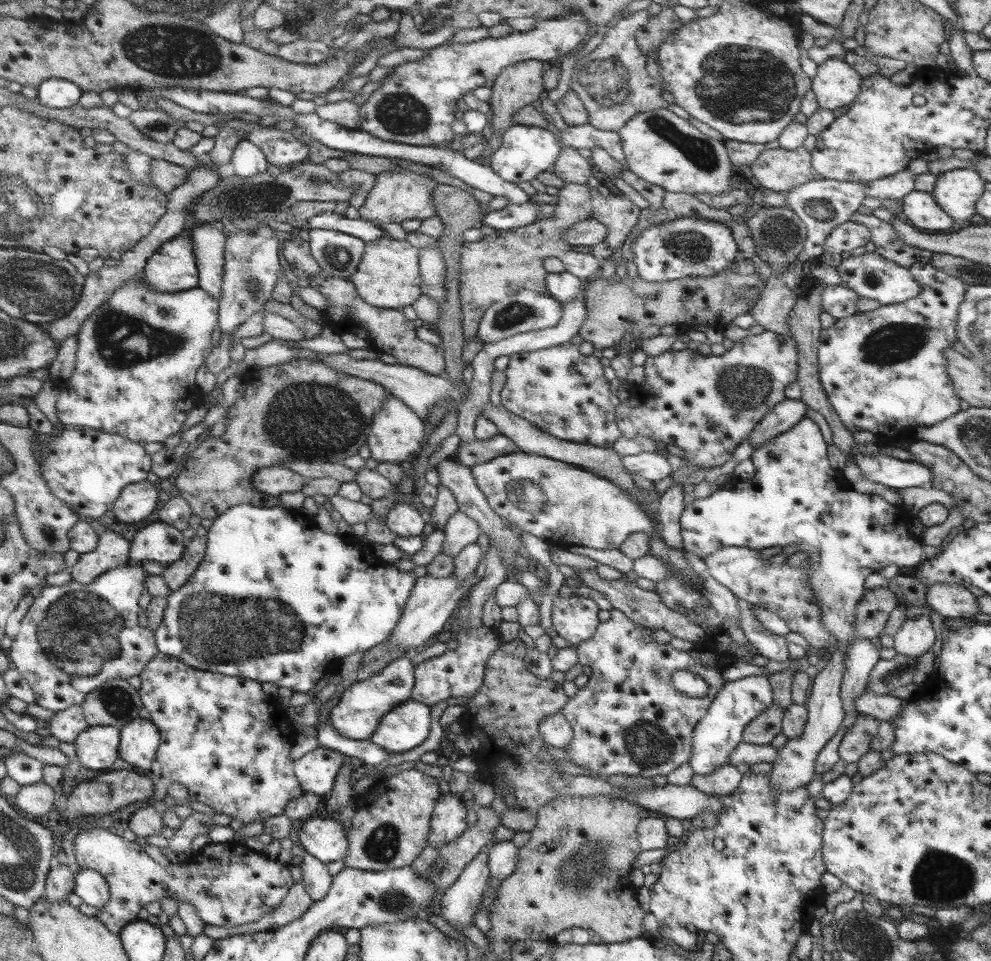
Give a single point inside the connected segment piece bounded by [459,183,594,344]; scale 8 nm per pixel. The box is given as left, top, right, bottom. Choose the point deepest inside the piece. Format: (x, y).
(503, 262)

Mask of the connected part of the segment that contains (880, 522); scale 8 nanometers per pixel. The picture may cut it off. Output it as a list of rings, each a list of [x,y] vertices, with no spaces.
[[[802,418],[788,432],[754,449],[750,459],[756,468],[752,479],[736,482],[736,486],[730,490],[719,489],[711,496],[695,499],[692,504],[686,505],[680,519],[683,548],[702,560],[707,554],[727,546],[744,546],[760,551],[762,548],[796,544],[800,552],[808,552],[808,559],[802,567],[810,572],[807,574],[810,576],[809,585],[819,606],[820,619],[824,629],[834,636],[834,645],[845,648],[846,670],[843,672],[841,698],[845,711],[850,713],[855,710],[855,698],[868,690],[872,669],[881,659],[878,648],[870,639],[859,637],[854,629],[857,608],[866,591],[866,576],[890,564],[915,568],[917,563],[925,560],[925,544],[920,537],[916,538],[916,531],[909,532],[910,522],[917,522],[917,517],[910,516],[904,505],[888,502],[880,495],[858,494],[848,490],[844,482],[840,482],[840,476],[830,468],[826,442],[820,428],[810,418]]]

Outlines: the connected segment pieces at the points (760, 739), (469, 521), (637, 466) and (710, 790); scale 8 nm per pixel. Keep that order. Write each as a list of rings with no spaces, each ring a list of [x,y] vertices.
[[[773,704],[761,712],[742,733],[742,741],[750,744],[771,744],[772,739],[783,729],[784,708]]]
[[[456,511],[443,528],[445,541],[440,553],[455,557],[466,545],[476,543],[481,534],[479,524],[465,512]]]
[[[641,452],[630,456],[621,456],[624,471],[628,475],[636,474],[656,483],[671,477],[672,470],[665,453]]]
[[[724,763],[710,774],[695,774],[691,784],[698,790],[704,791],[704,794],[727,797],[739,788],[740,780],[742,780],[742,772],[738,772],[737,767]]]

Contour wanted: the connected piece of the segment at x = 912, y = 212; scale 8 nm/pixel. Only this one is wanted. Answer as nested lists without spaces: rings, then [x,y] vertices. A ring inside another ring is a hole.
[[[914,189],[907,194],[903,198],[903,212],[916,228],[925,232],[948,232],[954,224],[951,215],[929,192]]]

